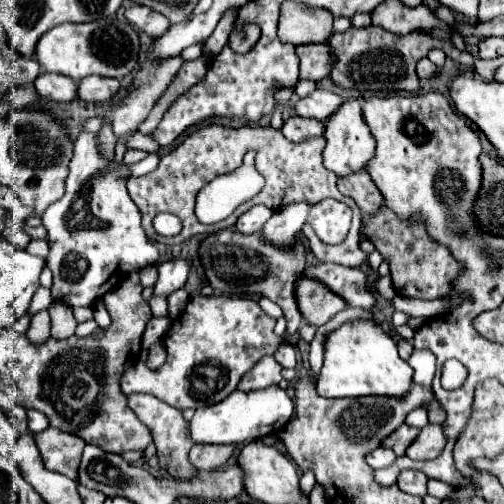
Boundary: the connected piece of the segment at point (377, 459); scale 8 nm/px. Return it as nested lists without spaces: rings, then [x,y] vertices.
[[[380,446],[380,448],[366,454],[366,462],[372,468],[384,468],[384,466],[392,464],[394,458],[396,458],[396,454],[390,448],[384,448],[384,446]]]

